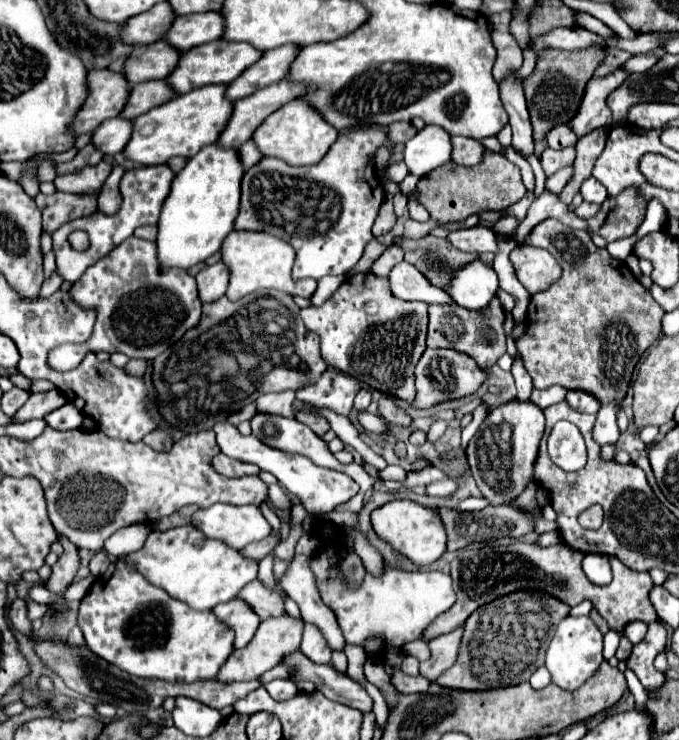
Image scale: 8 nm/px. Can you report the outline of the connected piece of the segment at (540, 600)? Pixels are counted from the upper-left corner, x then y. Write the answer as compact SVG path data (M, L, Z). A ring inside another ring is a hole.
M516 592L510 594L508 598L498 598L496 602L482 606L464 624L464 638L460 644L460 656L456 664L448 672L444 672L436 680L436 684L452 690L494 690L494 688L506 688L528 682L534 670L544 666L546 648L554 636L556 626L560 624L560 620L568 616L568 612L570 608L564 606L564 602L556 602L556 598L546 594L530 596L530 592Z

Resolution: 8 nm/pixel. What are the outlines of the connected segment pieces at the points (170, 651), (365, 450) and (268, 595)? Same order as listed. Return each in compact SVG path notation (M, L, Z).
M114 560L108 570L96 578L90 592L80 602L78 626L84 632L88 648L140 678L158 678L166 682L214 680L220 666L234 650L234 632L214 612L198 612L182 600L174 600L166 590L152 586L126 560Z
M318 410L318 412L328 418L332 430L336 432L336 436L338 436L346 446L354 448L354 450L356 450L360 456L364 456L364 460L370 462L376 470L386 468L386 460L384 460L380 454L376 454L368 442L364 442L364 440L360 438L360 432L352 426L352 422L350 422L346 416L332 414L330 410Z
M254 580L248 586L244 586L244 592L240 592L238 596L244 598L262 620L276 618L286 612L284 610L284 590L280 584L276 584L276 588L266 588L260 580Z

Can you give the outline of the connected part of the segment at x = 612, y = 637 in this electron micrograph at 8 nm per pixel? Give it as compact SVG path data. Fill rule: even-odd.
M608 632L604 636L604 658L610 660L614 654L616 654L616 648L618 648L618 642L620 642L620 636L616 632Z

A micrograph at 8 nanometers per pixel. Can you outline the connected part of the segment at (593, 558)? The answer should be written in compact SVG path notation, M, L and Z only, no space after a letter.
M586 554L582 566L584 566L586 576L592 578L594 584L608 584L608 582L612 582L612 570L610 570L606 554Z

